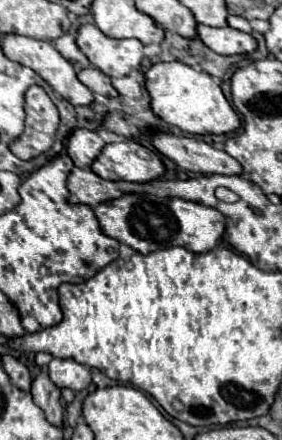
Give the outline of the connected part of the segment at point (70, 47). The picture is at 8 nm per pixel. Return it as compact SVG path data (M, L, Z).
M66 33L66 35L58 37L58 39L54 41L54 47L56 47L58 53L60 53L62 57L66 57L66 59L68 59L68 61L78 69L78 71L90 67L90 61L88 61L88 57L78 49L74 35Z

